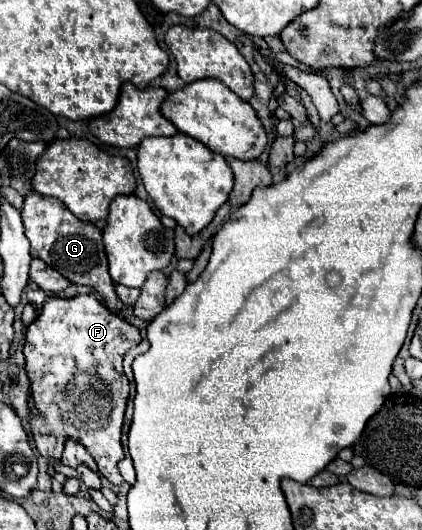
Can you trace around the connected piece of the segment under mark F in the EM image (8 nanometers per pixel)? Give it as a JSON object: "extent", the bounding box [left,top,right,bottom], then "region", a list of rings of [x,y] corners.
{"extent":[24,294,142,486],"region":[[[78,294],[74,298],[52,296],[44,302],[42,312],[28,326],[26,342],[24,342],[26,370],[30,376],[30,394],[38,410],[38,416],[32,418],[34,444],[36,448],[42,444],[44,452],[48,452],[42,456],[60,458],[64,450],[64,436],[70,436],[88,448],[104,478],[108,478],[114,486],[124,484],[124,478],[118,472],[118,462],[124,458],[120,436],[122,436],[122,420],[124,420],[130,384],[122,372],[122,358],[130,348],[138,346],[140,340],[142,340],[140,330],[134,324],[110,312],[92,294]]]}

